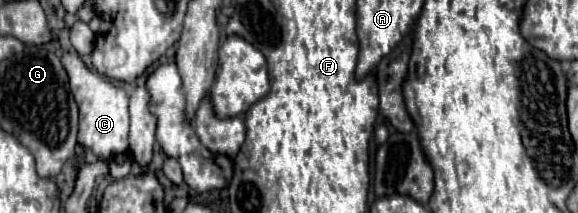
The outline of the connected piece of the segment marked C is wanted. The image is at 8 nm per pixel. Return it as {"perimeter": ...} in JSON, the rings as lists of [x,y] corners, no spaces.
{"perimeter":[[[65,52],[61,62],[69,74],[69,86],[79,106],[79,144],[89,148],[99,158],[113,158],[129,150],[129,112],[127,112],[127,94],[109,78],[91,72],[77,54]]]}

